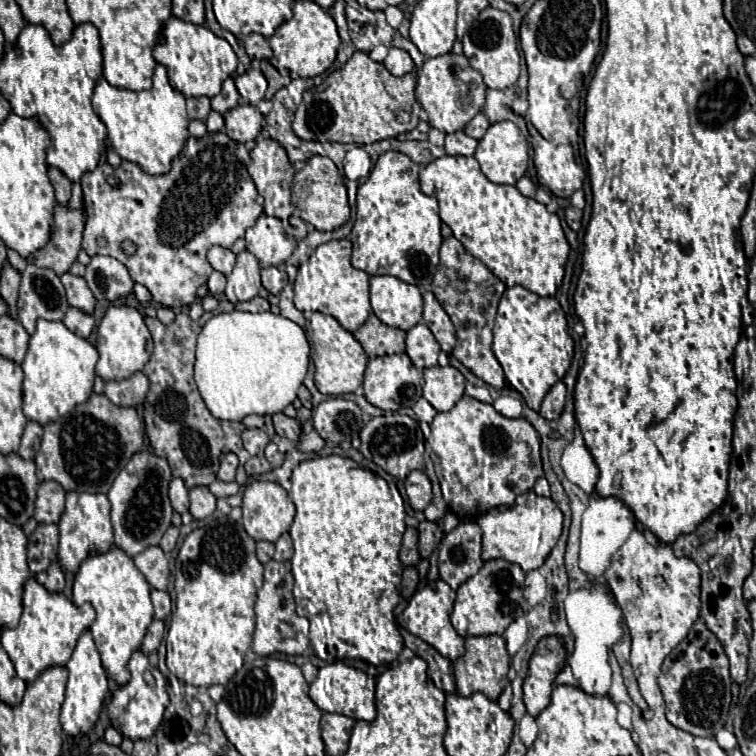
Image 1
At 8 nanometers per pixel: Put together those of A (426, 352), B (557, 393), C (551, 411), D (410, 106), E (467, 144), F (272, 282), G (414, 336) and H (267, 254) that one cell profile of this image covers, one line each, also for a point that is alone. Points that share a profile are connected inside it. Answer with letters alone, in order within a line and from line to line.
A G
B C
D
E
F
H

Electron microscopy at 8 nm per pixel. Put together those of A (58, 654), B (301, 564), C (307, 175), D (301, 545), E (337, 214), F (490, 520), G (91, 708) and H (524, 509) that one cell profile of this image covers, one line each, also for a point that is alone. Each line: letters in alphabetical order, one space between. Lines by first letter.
A
B D
C E
F H
G

